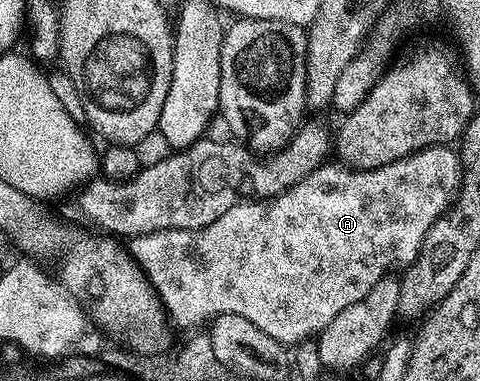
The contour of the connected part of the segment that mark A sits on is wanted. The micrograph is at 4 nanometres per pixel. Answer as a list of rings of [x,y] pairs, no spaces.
[[[429,145],[427,149],[422,149],[418,153],[409,153],[404,159],[396,159],[384,167],[376,167],[375,169],[352,169],[350,166],[341,163],[333,163],[334,165],[330,164],[331,163],[323,163],[320,167],[316,167],[316,171],[312,171],[304,179],[300,179],[300,183],[296,183],[291,189],[285,189],[280,195],[276,195],[269,199],[241,201],[238,205],[228,207],[228,211],[224,211],[224,215],[220,215],[220,219],[216,219],[212,223],[208,223],[199,229],[165,229],[164,231],[156,231],[155,233],[149,233],[148,235],[129,238],[129,256],[136,262],[137,268],[148,278],[150,285],[153,286],[155,294],[160,298],[161,308],[168,314],[169,320],[174,320],[182,329],[194,329],[197,325],[203,324],[202,326],[205,326],[207,322],[217,317],[219,313],[223,313],[224,315],[240,315],[244,319],[248,319],[248,323],[260,327],[260,331],[264,331],[264,335],[276,339],[284,347],[297,346],[299,343],[321,333],[323,323],[336,319],[336,315],[340,315],[340,311],[344,311],[344,307],[352,307],[352,303],[358,303],[360,299],[364,299],[364,295],[368,295],[368,291],[372,291],[372,287],[376,287],[376,283],[380,283],[387,274],[389,274],[386,272],[388,272],[390,268],[399,268],[398,270],[401,270],[403,267],[413,263],[418,257],[420,247],[424,243],[424,239],[428,235],[432,223],[436,223],[436,219],[440,219],[445,215],[447,209],[454,204],[454,199],[458,196],[458,188],[462,185],[462,164],[460,163],[457,152],[455,152],[453,148],[444,145]]]

